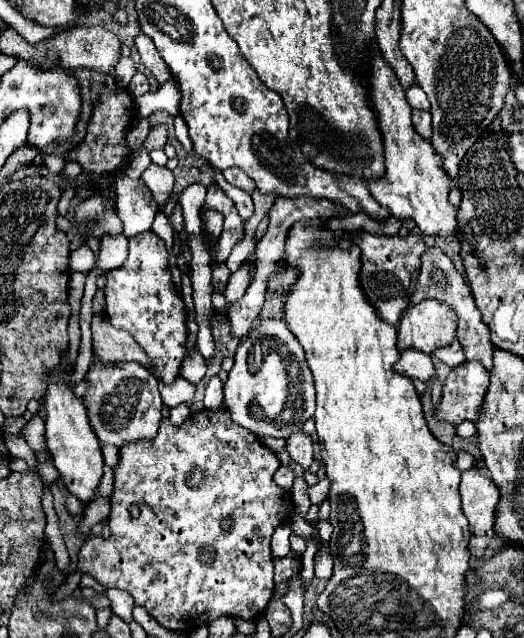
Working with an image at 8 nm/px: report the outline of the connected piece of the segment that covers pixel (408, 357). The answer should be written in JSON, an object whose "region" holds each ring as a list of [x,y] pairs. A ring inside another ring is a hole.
{"region":[[[407,349],[401,353],[401,359],[395,363],[395,371],[401,375],[407,375],[411,379],[419,381],[433,381],[435,379],[435,365],[431,361],[431,355],[419,353],[415,349]]]}

